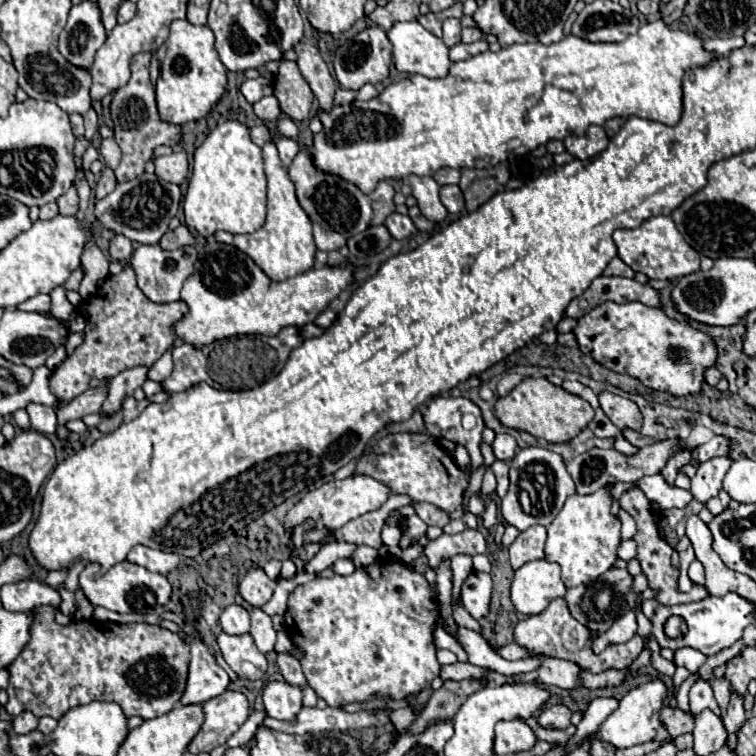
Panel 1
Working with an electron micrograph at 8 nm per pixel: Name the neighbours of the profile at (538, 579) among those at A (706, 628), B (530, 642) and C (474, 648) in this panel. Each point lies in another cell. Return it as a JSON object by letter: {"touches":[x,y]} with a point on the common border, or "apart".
{"A":"apart","B":{"touches":[546,608]},"C":"apart"}

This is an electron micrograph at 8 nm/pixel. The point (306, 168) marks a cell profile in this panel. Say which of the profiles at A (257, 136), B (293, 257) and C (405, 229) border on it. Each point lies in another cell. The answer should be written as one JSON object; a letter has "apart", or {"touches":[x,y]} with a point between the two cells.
{"A":"apart","B":{"touches":[296,197]},"C":{"touches":[386,216]}}

